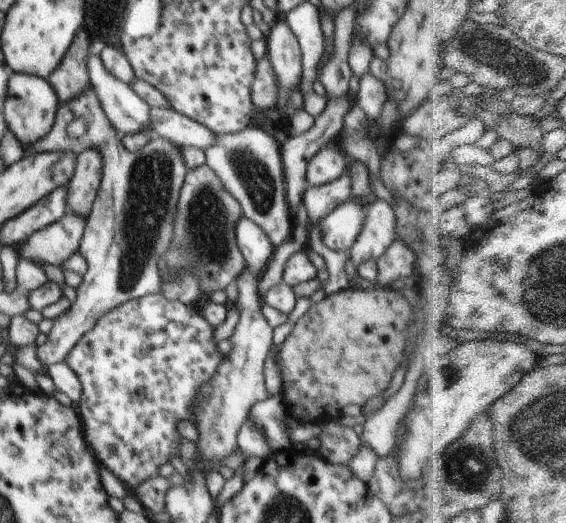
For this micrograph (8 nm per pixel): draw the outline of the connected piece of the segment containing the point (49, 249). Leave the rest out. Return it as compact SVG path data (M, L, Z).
M67 213L58 222L34 232L19 253L42 268L46 265L62 267L71 255L79 252L86 221Z

